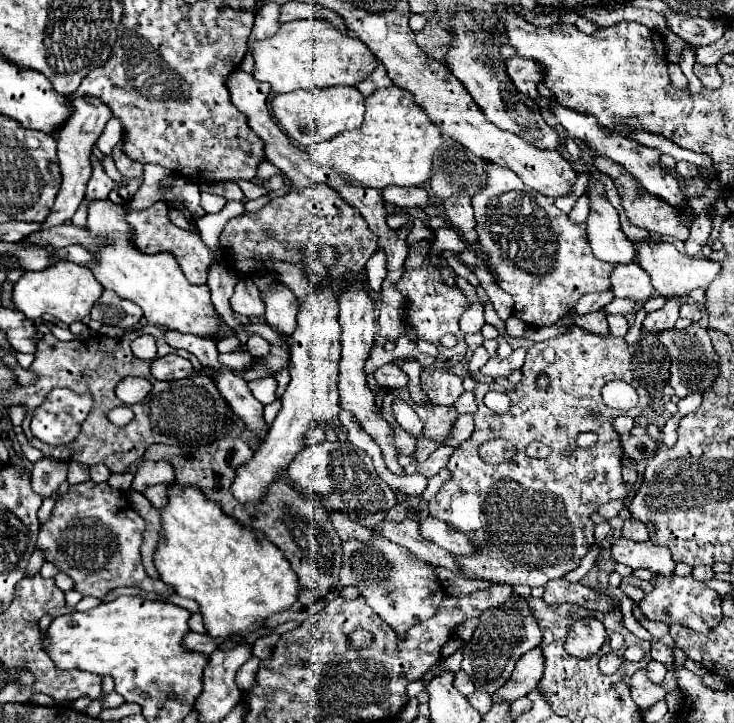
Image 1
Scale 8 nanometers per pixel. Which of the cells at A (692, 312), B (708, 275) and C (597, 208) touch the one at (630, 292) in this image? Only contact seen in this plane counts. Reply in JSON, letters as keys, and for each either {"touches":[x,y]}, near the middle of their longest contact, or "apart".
{"A":"apart","B":{"touches":[649,276]},"C":{"touches":[625,263]}}

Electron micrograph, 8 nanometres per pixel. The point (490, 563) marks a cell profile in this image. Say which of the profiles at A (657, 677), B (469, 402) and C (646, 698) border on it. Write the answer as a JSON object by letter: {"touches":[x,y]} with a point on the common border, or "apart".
{"A":"apart","B":{"touches":[475,402]},"C":"apart"}

